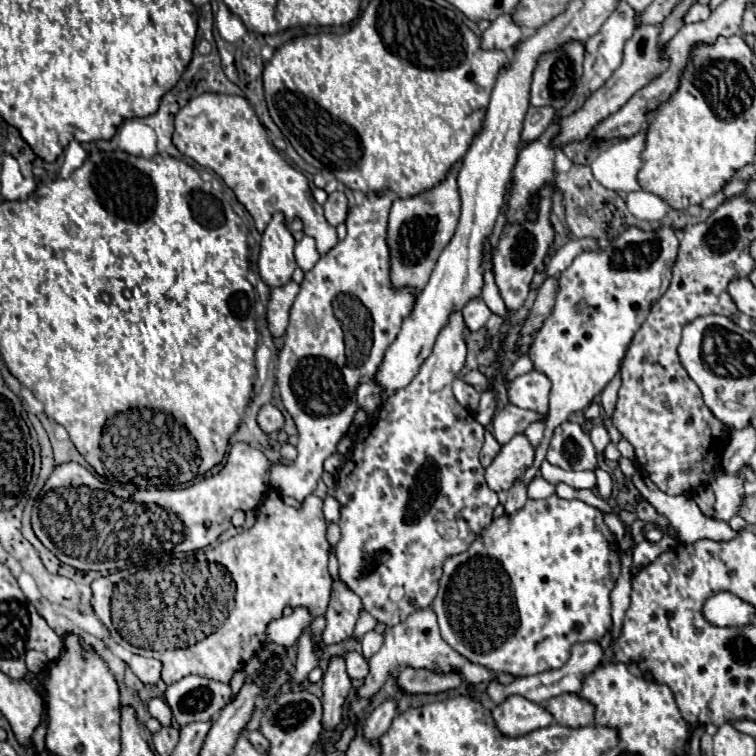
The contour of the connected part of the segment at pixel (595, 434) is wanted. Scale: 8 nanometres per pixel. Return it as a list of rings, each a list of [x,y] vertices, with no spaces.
[[[596,425],[596,427],[592,427],[592,431],[590,431],[590,437],[592,437],[592,443],[594,443],[596,451],[598,451],[598,453],[604,457],[606,445],[610,443],[610,435],[608,435],[606,427],[604,427],[604,425]]]

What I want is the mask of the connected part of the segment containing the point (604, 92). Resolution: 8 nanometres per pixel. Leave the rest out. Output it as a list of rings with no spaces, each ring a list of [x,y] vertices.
[[[638,27],[634,31],[634,35],[630,37],[630,41],[624,47],[622,65],[614,71],[614,75],[598,91],[594,91],[578,111],[574,111],[568,117],[558,119],[558,133],[552,137],[554,149],[562,149],[568,143],[586,139],[600,121],[604,121],[606,117],[616,113],[640,87],[648,85],[656,75],[660,75],[660,71],[664,71],[664,63],[660,63],[660,51],[656,47],[658,33],[660,33],[658,27]]]

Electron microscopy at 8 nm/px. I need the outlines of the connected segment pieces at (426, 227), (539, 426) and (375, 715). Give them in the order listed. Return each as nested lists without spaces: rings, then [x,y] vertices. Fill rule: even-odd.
[[[462,159],[454,163],[446,179],[436,187],[406,199],[394,199],[388,223],[388,247],[392,255],[392,283],[396,283],[396,287],[410,285],[416,287],[418,293],[428,283],[440,251],[450,243],[460,219],[460,193],[456,183],[460,169]]]
[[[532,423],[532,427],[528,427],[528,431],[524,431],[524,435],[528,437],[532,447],[538,447],[544,437],[544,423]]]
[[[386,701],[382,703],[378,709],[374,709],[368,719],[362,725],[362,737],[370,743],[378,741],[390,727],[392,719],[396,715],[396,703],[394,701]]]

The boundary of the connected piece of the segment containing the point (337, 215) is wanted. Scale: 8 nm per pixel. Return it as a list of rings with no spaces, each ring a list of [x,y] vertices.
[[[334,191],[328,195],[328,201],[324,203],[324,217],[332,227],[338,227],[346,221],[348,213],[348,199],[342,191]]]

